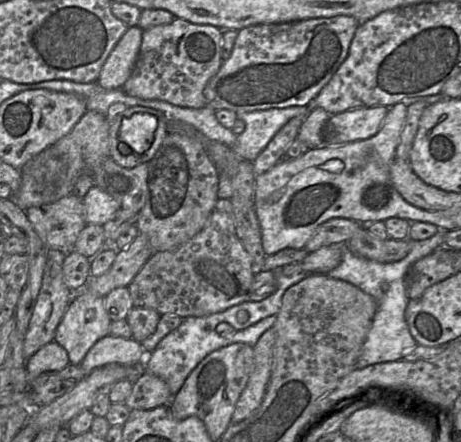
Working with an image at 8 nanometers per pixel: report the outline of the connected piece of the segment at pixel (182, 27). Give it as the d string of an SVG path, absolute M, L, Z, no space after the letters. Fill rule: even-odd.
M181 18L143 30L139 56L123 91L133 97L165 101L178 107L207 106L204 90L223 62L222 37L223 30L216 26L194 24Z

